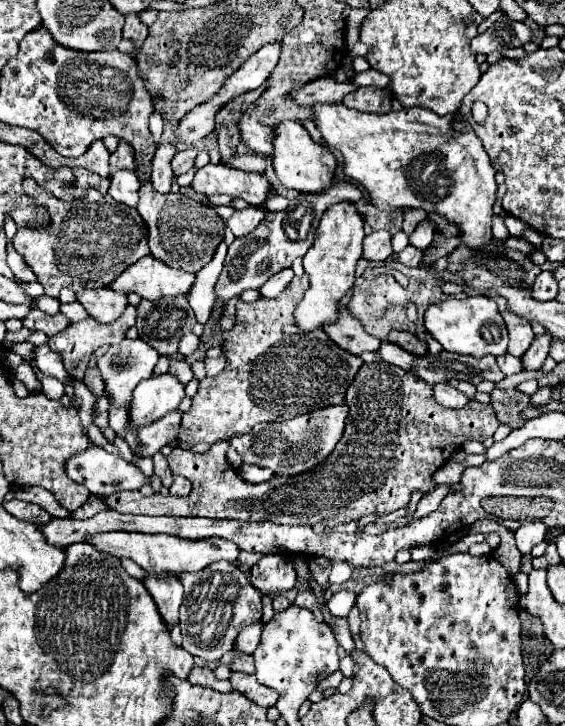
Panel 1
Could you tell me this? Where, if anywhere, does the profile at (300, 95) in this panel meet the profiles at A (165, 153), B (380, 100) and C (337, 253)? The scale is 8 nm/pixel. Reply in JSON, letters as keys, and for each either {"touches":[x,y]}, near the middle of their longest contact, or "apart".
{"A":"apart","B":{"touches":[350,92]},"C":"apart"}

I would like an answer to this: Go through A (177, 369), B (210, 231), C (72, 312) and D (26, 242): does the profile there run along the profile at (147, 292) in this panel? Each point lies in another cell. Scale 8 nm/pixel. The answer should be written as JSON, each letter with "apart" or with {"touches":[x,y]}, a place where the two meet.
{"A":"apart","B":{"touches":[171,266]},"C":"apart","D":{"touches":[126,267]}}

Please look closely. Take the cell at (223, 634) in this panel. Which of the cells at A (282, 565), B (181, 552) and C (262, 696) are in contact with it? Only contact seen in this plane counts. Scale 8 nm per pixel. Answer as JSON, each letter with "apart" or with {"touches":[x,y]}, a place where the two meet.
{"A":{"touches":[254,587]},"B":{"touches":[207,566]},"C":"apart"}

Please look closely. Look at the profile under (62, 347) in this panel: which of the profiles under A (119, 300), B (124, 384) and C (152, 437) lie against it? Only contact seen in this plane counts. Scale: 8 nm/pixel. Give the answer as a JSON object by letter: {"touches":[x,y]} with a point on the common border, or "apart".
{"A":{"touches":[108,322]},"B":{"touches":[117,342]},"C":"apart"}

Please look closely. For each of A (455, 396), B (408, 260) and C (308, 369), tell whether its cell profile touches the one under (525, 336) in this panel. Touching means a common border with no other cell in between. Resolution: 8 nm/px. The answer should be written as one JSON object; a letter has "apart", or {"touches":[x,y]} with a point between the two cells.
{"A":"apart","B":"apart","C":"apart"}

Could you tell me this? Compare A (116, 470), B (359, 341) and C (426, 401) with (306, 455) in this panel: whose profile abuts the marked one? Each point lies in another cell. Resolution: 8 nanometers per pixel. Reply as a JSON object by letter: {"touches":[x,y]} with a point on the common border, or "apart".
{"A":"apart","B":"apart","C":{"touches":[328,455]}}

